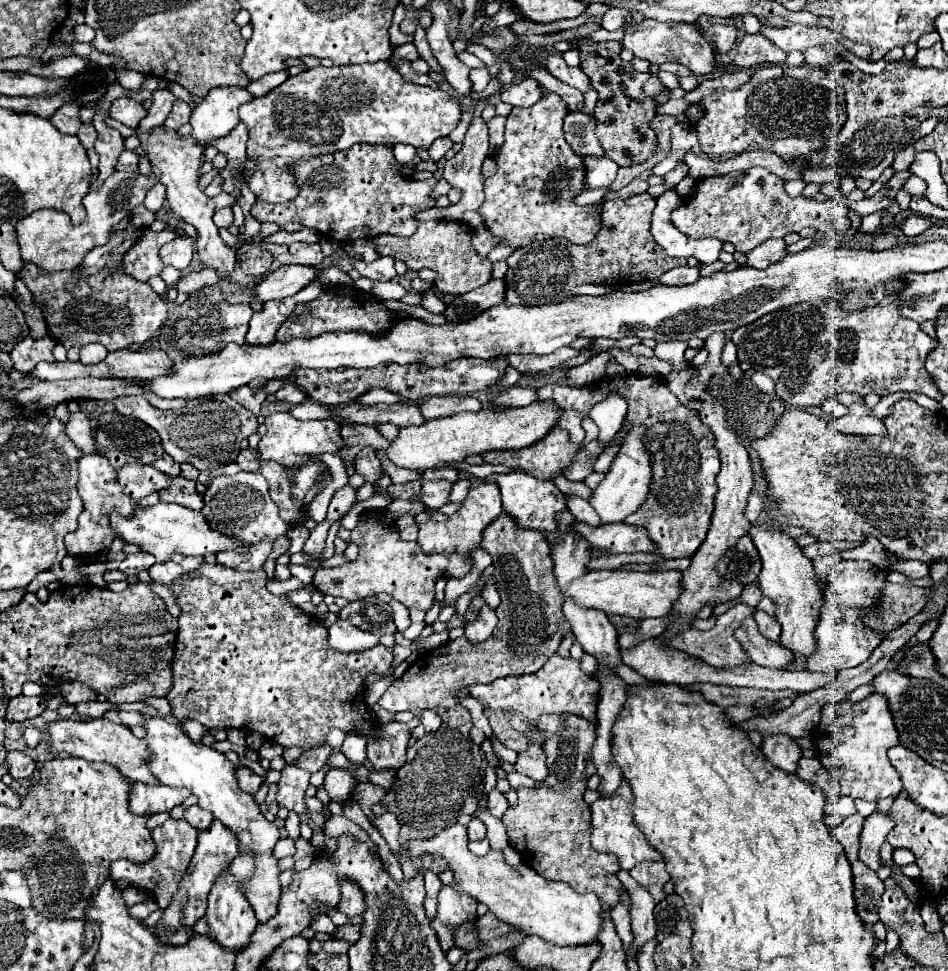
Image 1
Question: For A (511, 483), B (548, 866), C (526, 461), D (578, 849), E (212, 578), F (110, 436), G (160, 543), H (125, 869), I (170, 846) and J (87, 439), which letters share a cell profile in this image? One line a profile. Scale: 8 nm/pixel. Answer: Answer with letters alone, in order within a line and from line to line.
A
B D
C
E
F
G
H I
J

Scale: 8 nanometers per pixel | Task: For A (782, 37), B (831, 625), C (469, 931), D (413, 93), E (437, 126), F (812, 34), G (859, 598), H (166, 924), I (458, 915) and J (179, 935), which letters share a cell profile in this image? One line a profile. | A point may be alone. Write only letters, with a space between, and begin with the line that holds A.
A F
B G
C
D E
H J
I

